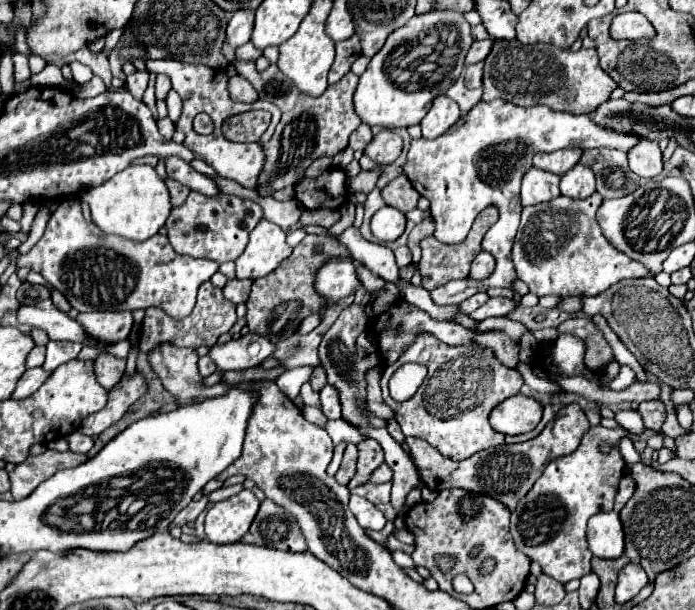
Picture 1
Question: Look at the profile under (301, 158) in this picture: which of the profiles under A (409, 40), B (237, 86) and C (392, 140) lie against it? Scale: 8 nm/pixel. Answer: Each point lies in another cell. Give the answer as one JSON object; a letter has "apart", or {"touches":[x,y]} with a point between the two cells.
{"A":{"touches":[353,101]},"B":{"touches":[250,83]},"C":"apart"}

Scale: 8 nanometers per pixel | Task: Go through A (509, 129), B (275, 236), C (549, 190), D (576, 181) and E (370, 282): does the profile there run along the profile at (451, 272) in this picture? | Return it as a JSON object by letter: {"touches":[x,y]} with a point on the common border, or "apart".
{"A":{"touches":[472,226]},"B":"apart","C":"apart","D":"apart","E":"apart"}

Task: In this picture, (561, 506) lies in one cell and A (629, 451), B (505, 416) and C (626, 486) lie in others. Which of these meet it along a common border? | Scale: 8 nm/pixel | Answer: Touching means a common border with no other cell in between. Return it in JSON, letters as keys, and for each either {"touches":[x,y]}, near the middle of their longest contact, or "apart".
{"A":{"touches":[620,452]},"B":"apart","C":{"touches":[616,492]}}

